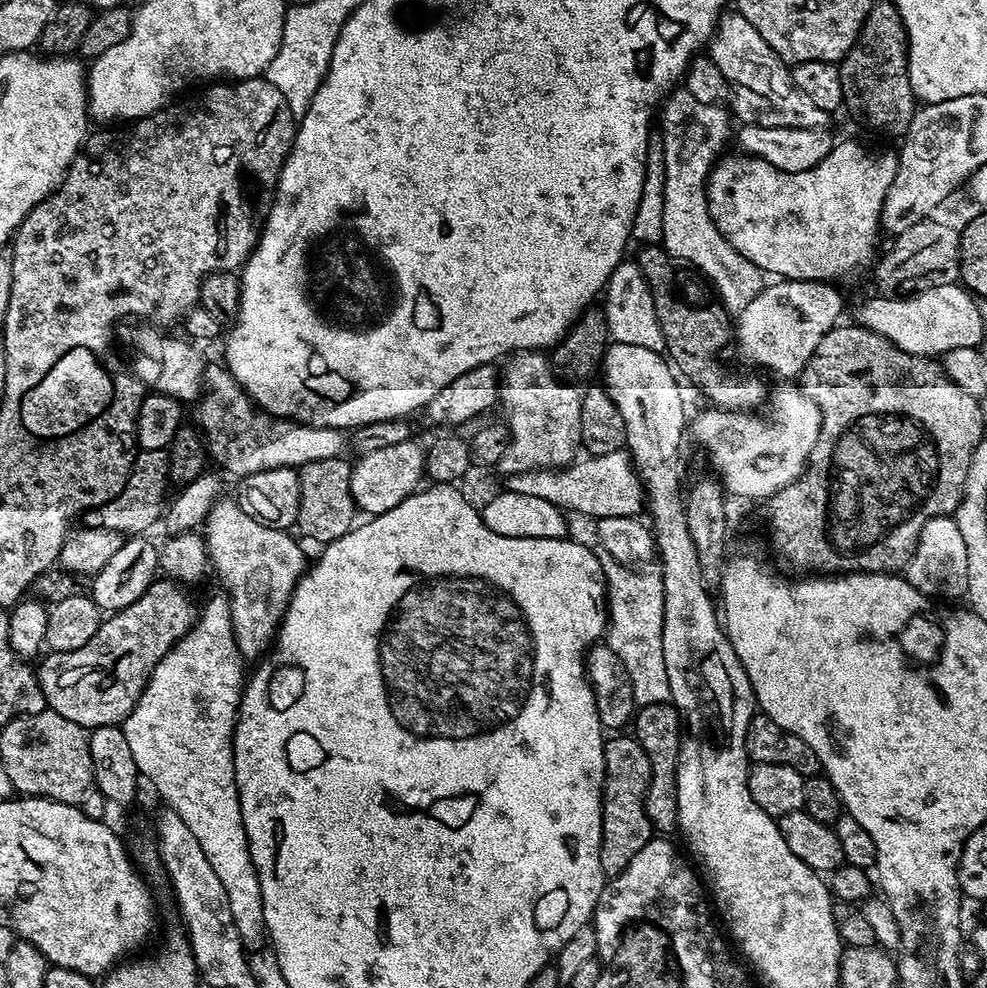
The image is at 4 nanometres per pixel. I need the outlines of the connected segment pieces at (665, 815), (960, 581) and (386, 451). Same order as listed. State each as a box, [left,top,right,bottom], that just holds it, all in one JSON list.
[[634,705,682,834],[906,516,970,602],[350,439,424,517]]

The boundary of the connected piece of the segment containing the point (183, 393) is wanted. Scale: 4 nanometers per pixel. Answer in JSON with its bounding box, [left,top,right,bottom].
[128,327,206,402]

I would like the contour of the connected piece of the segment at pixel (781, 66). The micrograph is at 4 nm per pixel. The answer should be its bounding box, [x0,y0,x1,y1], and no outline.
[710,10,829,130]

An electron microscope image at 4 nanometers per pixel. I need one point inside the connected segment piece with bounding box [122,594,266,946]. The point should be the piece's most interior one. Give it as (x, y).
(181, 729)

